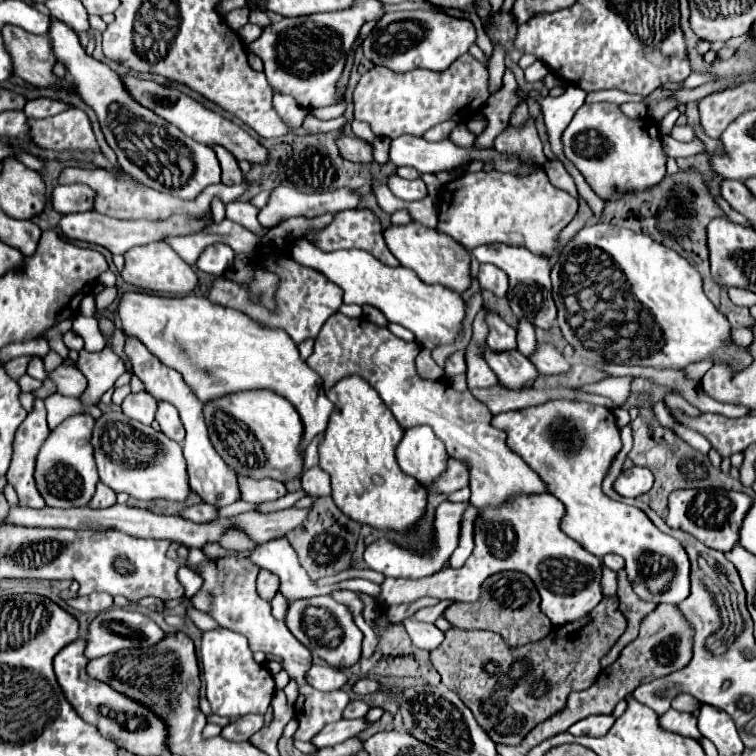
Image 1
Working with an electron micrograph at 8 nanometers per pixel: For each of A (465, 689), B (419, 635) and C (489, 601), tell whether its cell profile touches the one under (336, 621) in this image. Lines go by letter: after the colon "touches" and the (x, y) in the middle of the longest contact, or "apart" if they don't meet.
A: apart
B: apart
C: apart

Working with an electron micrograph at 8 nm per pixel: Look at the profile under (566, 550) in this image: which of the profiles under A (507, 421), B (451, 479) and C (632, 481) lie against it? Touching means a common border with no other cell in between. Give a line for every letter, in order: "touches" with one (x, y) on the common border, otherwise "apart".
A: touches (568, 534)
B: apart
C: apart

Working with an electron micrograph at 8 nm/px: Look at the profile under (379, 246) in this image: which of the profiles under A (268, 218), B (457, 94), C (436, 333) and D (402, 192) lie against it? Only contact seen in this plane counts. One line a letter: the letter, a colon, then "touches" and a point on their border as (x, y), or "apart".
A: touches (348, 209)
B: apart
C: touches (356, 248)
D: apart

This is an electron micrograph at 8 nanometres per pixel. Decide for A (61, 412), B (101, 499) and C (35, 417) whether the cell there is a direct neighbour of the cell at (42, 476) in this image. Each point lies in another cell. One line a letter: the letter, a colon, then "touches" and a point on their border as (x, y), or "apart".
A: touches (72, 416)
B: touches (93, 493)
C: touches (34, 470)

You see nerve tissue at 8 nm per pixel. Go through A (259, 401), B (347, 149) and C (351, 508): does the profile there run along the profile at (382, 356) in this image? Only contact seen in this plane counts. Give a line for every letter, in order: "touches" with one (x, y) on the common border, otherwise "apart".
A: apart
B: apart
C: touches (376, 395)

